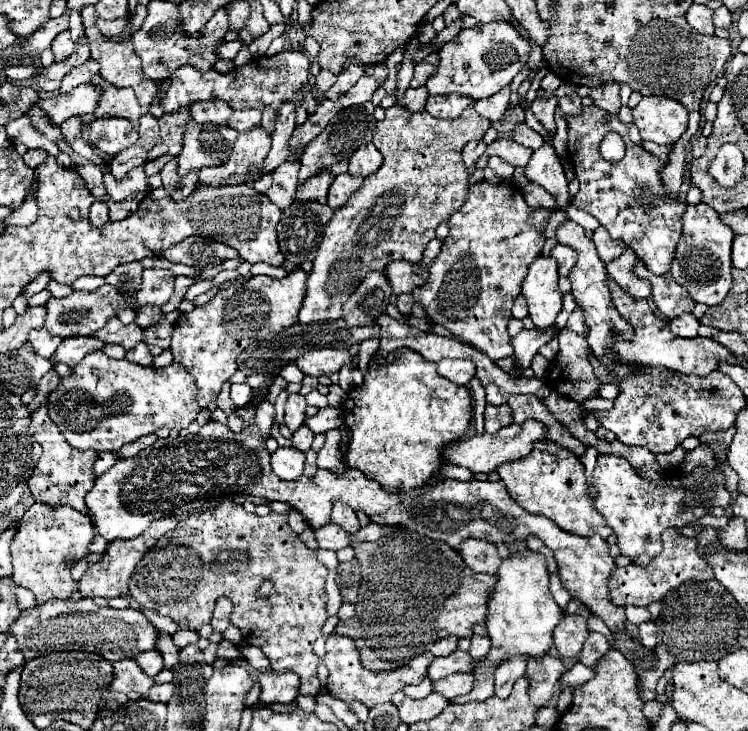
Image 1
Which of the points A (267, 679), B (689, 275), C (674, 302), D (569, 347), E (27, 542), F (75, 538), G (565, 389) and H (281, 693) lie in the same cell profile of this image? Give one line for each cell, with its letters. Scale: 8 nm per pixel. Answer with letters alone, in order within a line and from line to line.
A H
B
C
D G
E F

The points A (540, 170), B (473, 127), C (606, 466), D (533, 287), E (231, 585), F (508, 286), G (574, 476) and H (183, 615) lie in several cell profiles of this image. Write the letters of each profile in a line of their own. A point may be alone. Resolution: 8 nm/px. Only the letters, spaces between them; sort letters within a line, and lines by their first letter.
A
B
C
D
E H
F
G

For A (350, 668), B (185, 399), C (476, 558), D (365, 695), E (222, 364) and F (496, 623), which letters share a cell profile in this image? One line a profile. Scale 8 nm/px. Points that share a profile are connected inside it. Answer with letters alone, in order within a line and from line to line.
A D
B
C
E
F

